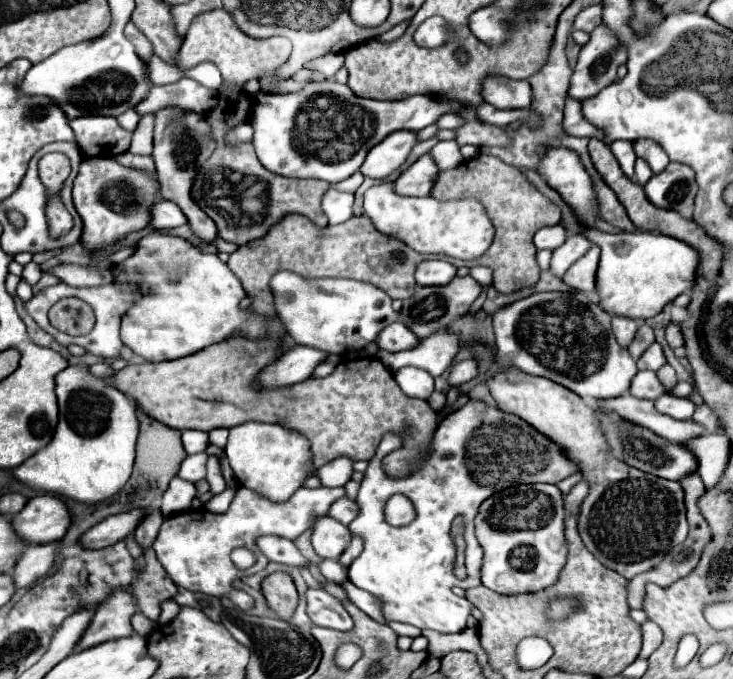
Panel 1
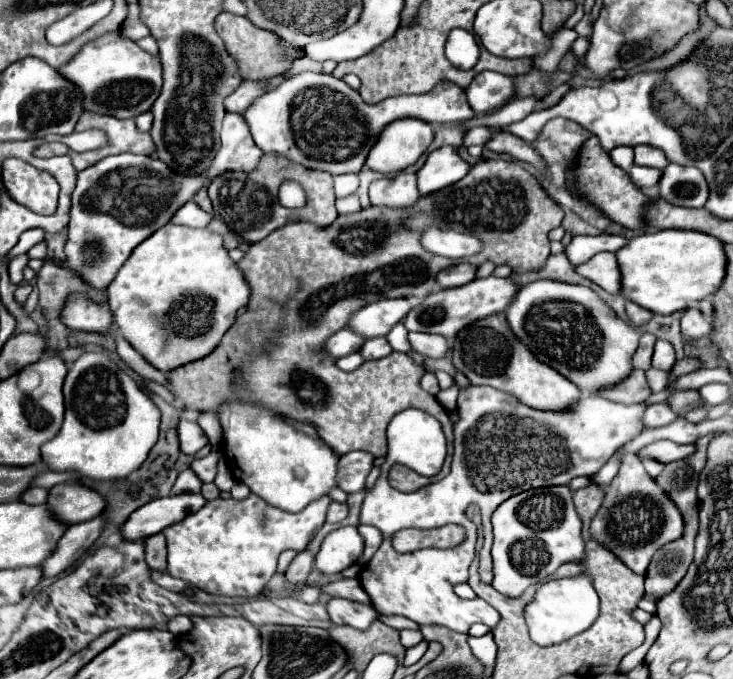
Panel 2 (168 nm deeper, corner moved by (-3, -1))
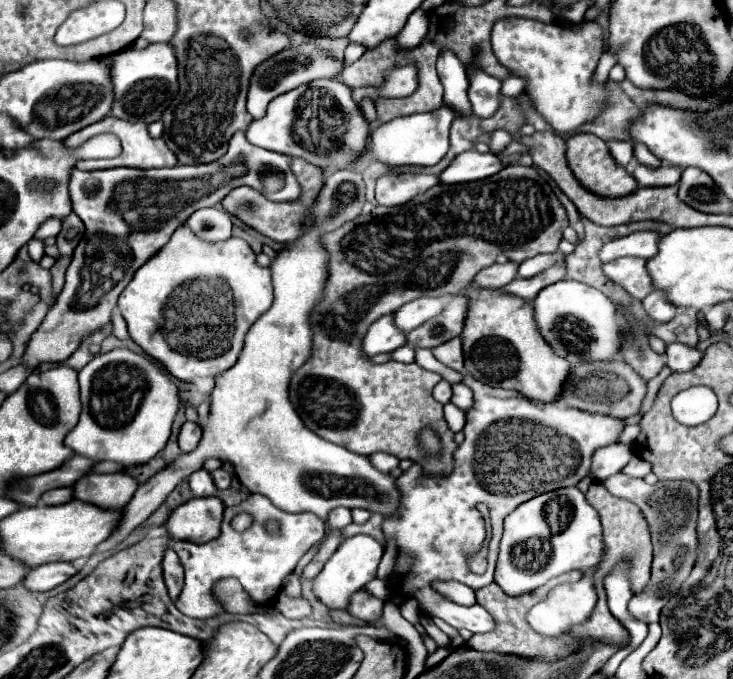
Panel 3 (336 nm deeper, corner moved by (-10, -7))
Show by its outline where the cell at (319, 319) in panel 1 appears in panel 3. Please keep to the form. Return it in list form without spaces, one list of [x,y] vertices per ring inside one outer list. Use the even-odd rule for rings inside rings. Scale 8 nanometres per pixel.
[[[418,298],[404,306],[400,306],[394,314],[394,324],[400,332],[408,334],[412,328],[424,324],[426,320],[434,318],[444,308],[444,298]]]

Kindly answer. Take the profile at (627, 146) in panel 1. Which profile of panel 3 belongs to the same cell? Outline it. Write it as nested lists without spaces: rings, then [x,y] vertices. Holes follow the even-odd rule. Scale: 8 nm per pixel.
[[[614,140],[614,142],[608,142],[608,148],[614,156],[614,160],[620,164],[620,166],[626,166],[632,156],[634,156],[634,148],[630,142],[620,142],[620,140]]]

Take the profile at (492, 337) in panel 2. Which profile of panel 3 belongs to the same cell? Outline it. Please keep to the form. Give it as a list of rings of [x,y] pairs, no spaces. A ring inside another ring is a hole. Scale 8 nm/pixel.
[[[470,286],[468,296],[470,310],[462,332],[464,374],[472,374],[476,380],[496,388],[516,390],[532,400],[556,402],[570,364],[556,356],[540,336],[532,316],[532,302],[500,290],[482,290],[474,286]]]

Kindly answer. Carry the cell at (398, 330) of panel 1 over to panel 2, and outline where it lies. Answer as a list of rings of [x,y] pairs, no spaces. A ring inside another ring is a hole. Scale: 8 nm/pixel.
[[[409,332],[409,342],[413,346],[415,352],[419,352],[421,356],[427,358],[443,358],[449,350],[449,340],[445,336],[439,334],[413,334]]]

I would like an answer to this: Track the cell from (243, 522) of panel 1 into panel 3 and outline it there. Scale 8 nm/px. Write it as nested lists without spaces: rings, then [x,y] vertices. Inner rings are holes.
[[[250,494],[244,502],[238,506],[226,508],[224,510],[224,520],[222,520],[222,530],[216,540],[210,540],[206,544],[194,544],[194,542],[184,542],[184,540],[172,540],[170,548],[178,554],[180,564],[184,566],[186,572],[186,584],[176,600],[176,608],[184,612],[190,618],[212,618],[216,614],[222,614],[224,610],[220,604],[212,598],[210,590],[212,584],[220,578],[234,576],[240,580],[244,590],[258,602],[272,606],[276,596],[280,592],[282,578],[290,574],[298,560],[314,546],[320,538],[324,536],[324,522],[318,516],[312,516],[310,512],[304,514],[290,514],[280,508],[276,508],[266,496],[262,494]],[[238,512],[248,512],[254,518],[254,524],[244,530],[236,532],[230,528],[230,520]],[[266,520],[278,520],[280,522],[280,534],[268,534],[264,530]]]

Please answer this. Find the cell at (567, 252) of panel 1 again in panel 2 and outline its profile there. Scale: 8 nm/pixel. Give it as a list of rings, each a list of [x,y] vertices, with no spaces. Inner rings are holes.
[[[611,234],[577,236],[571,240],[571,244],[565,248],[565,252],[567,252],[567,258],[575,266],[579,266],[599,252],[617,252],[627,244],[629,244],[629,240],[625,236],[611,236]]]

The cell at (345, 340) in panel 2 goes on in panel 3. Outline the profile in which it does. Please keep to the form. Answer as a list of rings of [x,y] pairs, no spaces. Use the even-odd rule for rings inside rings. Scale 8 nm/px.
[[[382,316],[368,328],[362,340],[362,352],[368,356],[376,356],[382,352],[392,352],[404,342],[406,342],[406,336],[394,328],[392,316]]]

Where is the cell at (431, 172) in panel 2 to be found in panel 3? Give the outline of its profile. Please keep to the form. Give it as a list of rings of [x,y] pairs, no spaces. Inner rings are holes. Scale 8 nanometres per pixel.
[[[468,150],[452,160],[452,164],[438,176],[442,184],[462,184],[488,178],[500,172],[504,166],[496,154],[480,154],[476,150]]]

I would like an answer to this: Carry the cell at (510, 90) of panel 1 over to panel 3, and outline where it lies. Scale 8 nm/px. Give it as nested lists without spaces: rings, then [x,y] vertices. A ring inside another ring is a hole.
[[[474,70],[468,74],[470,88],[468,88],[468,98],[472,102],[472,110],[480,118],[492,116],[500,108],[500,88],[502,82],[484,74],[482,70]]]

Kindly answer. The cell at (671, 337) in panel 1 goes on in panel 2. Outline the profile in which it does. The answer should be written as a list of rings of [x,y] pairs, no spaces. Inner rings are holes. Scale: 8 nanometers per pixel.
[[[693,306],[693,308],[687,308],[685,314],[683,314],[681,332],[683,332],[683,336],[687,336],[687,338],[703,338],[705,334],[709,336],[711,326],[705,322],[701,310],[699,310],[697,306]]]

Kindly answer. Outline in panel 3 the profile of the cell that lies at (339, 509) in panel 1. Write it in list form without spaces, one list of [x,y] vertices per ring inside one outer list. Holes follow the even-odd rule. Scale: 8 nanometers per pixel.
[[[334,508],[330,514],[328,514],[328,524],[332,530],[340,530],[344,526],[348,526],[352,522],[352,516],[350,516],[350,510],[348,508]]]

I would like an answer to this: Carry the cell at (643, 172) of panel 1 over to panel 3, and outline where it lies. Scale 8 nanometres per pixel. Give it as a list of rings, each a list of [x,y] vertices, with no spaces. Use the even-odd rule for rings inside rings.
[[[638,166],[634,170],[634,178],[636,178],[638,186],[642,186],[642,188],[648,188],[648,186],[672,186],[672,184],[678,184],[680,170],[676,166],[660,166],[660,168]]]

